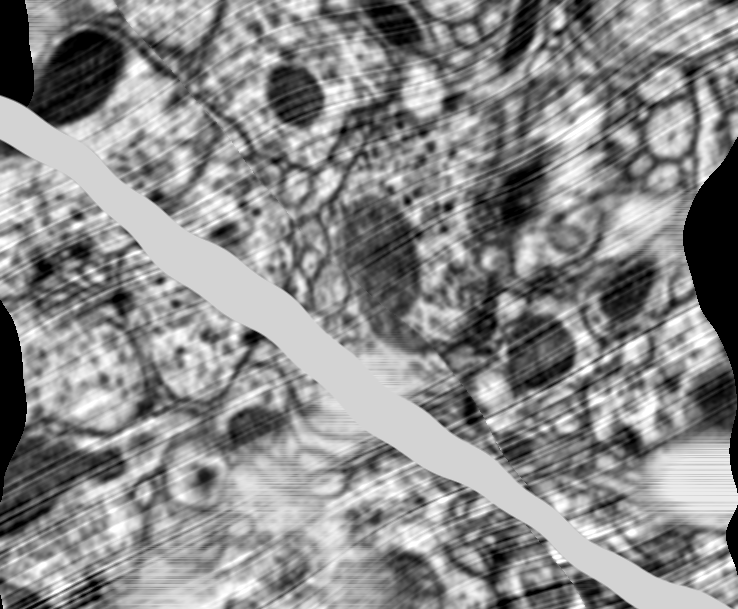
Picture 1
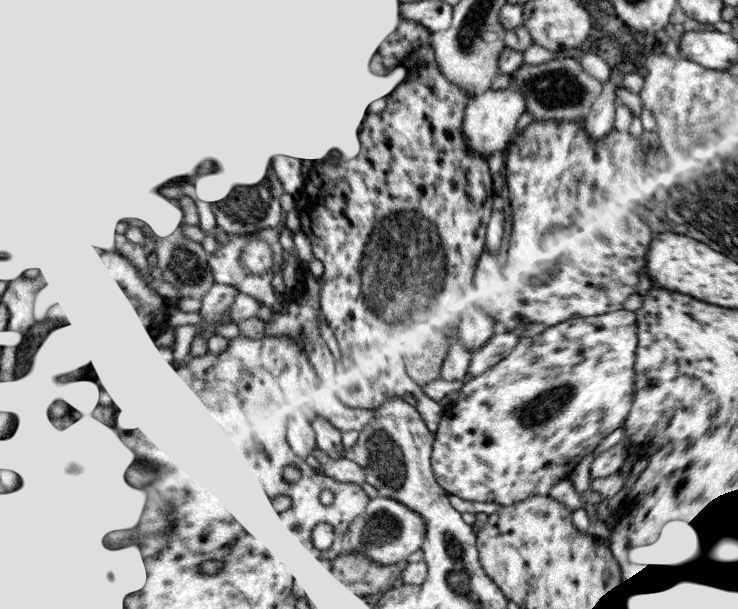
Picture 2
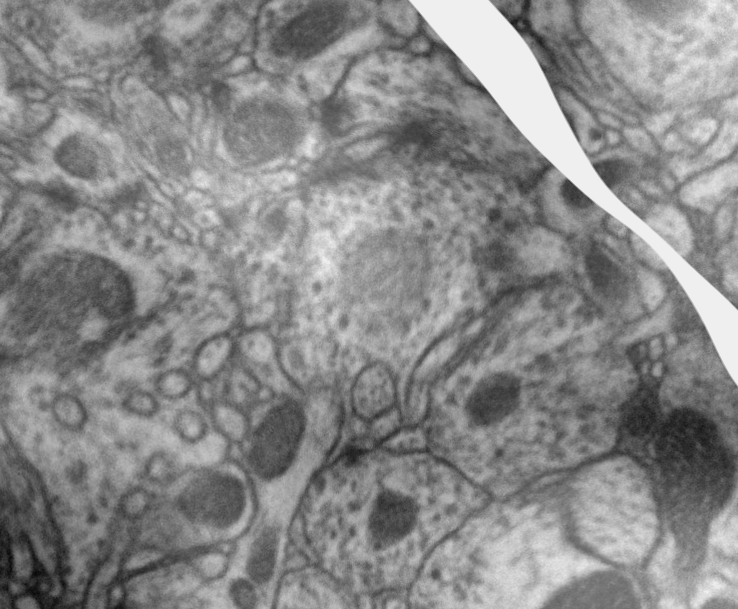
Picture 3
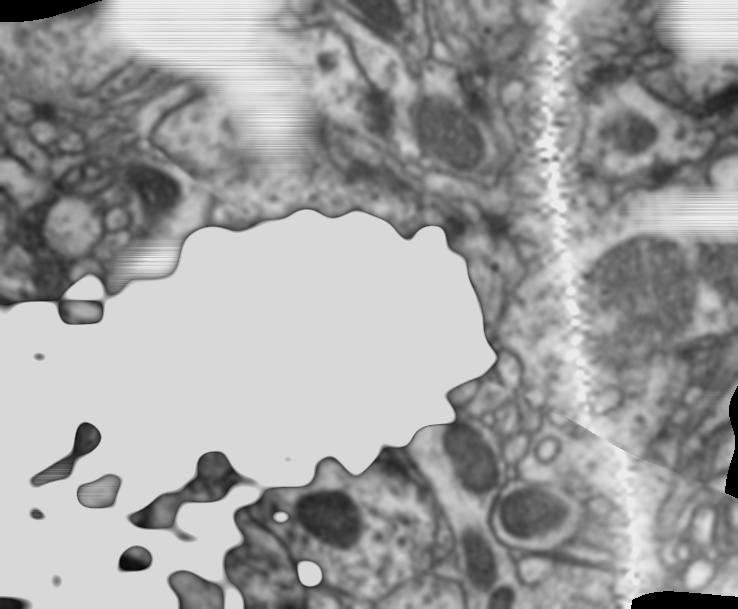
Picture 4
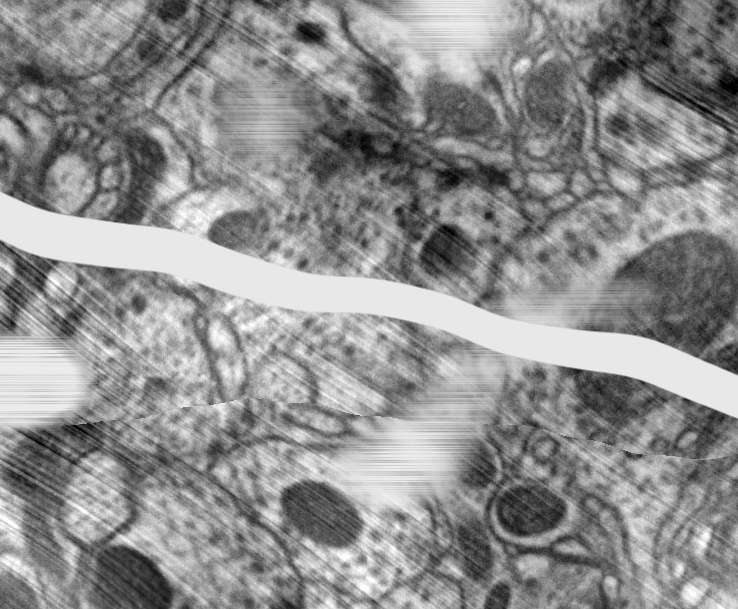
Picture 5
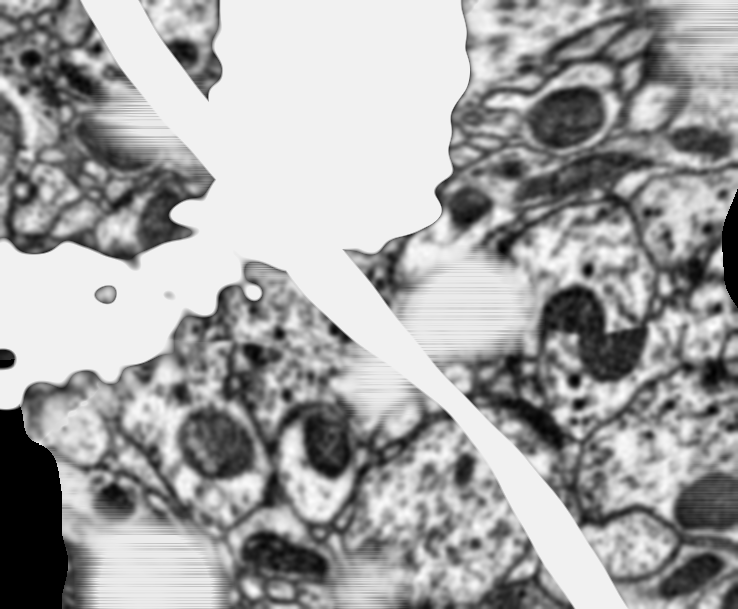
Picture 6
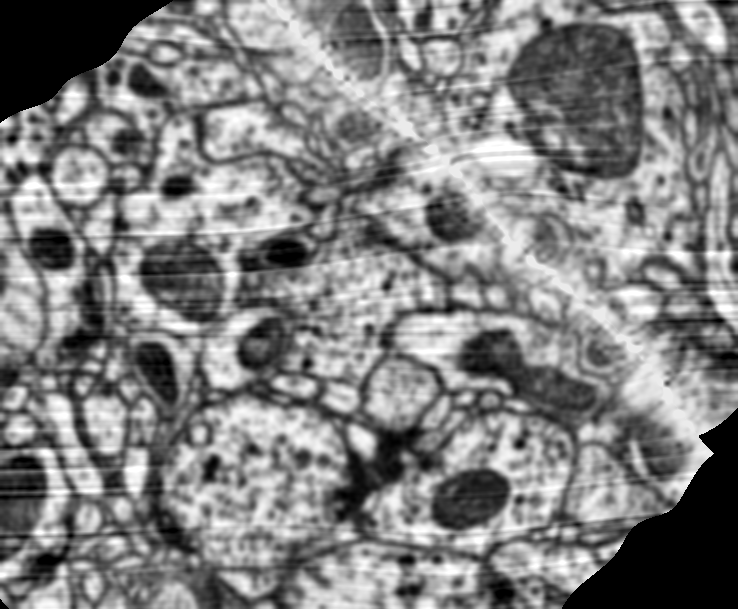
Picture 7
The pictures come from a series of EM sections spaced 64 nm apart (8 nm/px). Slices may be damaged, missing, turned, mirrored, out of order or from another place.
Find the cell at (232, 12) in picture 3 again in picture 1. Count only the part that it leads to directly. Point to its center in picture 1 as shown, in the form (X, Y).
(635, 347)

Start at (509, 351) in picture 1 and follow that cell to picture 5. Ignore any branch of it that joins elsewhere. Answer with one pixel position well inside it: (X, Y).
(465, 99)

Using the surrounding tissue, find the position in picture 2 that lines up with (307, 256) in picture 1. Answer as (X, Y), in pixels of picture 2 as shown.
(463, 366)

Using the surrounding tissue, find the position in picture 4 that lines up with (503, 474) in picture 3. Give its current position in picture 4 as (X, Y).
(211, 458)

